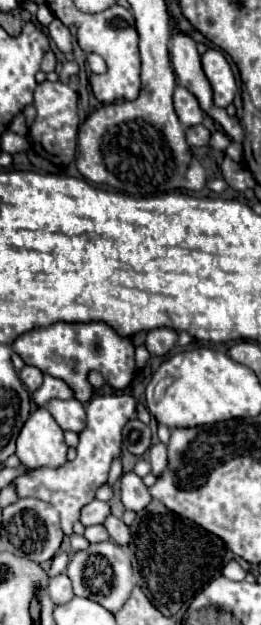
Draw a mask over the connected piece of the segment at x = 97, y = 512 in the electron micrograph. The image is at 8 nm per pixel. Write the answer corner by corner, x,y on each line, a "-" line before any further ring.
93,500
89,502
83,510
81,510
81,524
83,526
91,526
91,524
103,524
105,518
111,514
109,504
101,502
101,500

